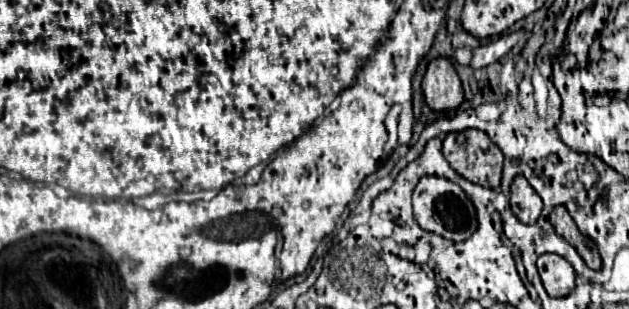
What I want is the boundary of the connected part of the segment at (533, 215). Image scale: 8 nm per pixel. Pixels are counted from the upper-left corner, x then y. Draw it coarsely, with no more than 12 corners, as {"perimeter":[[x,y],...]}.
{"perimeter":[[514,177],[510,205],[522,223],[542,211],[540,195],[526,177]]}

